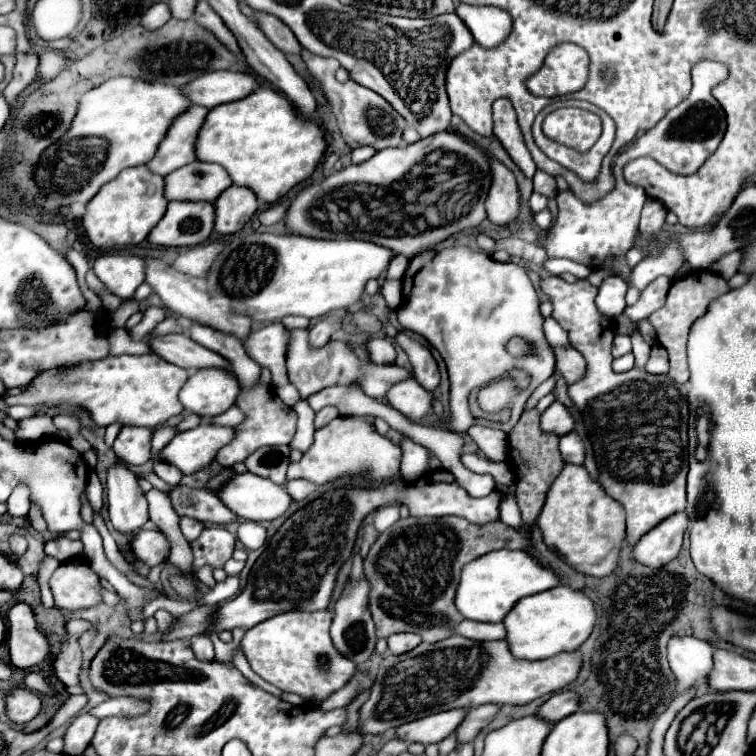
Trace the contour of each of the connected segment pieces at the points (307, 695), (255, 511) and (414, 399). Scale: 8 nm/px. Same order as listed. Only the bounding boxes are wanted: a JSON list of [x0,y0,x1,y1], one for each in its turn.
[[241,610,357,700],[219,472,293,522],[387,380,433,422]]

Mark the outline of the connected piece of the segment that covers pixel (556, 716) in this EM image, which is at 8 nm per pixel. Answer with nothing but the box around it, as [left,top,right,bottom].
[537,692,577,724]

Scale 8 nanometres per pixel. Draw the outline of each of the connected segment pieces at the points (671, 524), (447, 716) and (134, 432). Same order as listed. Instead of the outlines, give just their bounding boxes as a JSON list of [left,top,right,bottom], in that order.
[[633,512,689,568],[397,710,465,744],[113,426,153,464]]

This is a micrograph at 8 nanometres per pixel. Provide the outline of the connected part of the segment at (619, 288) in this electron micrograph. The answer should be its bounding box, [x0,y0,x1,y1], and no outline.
[597,276,627,318]

